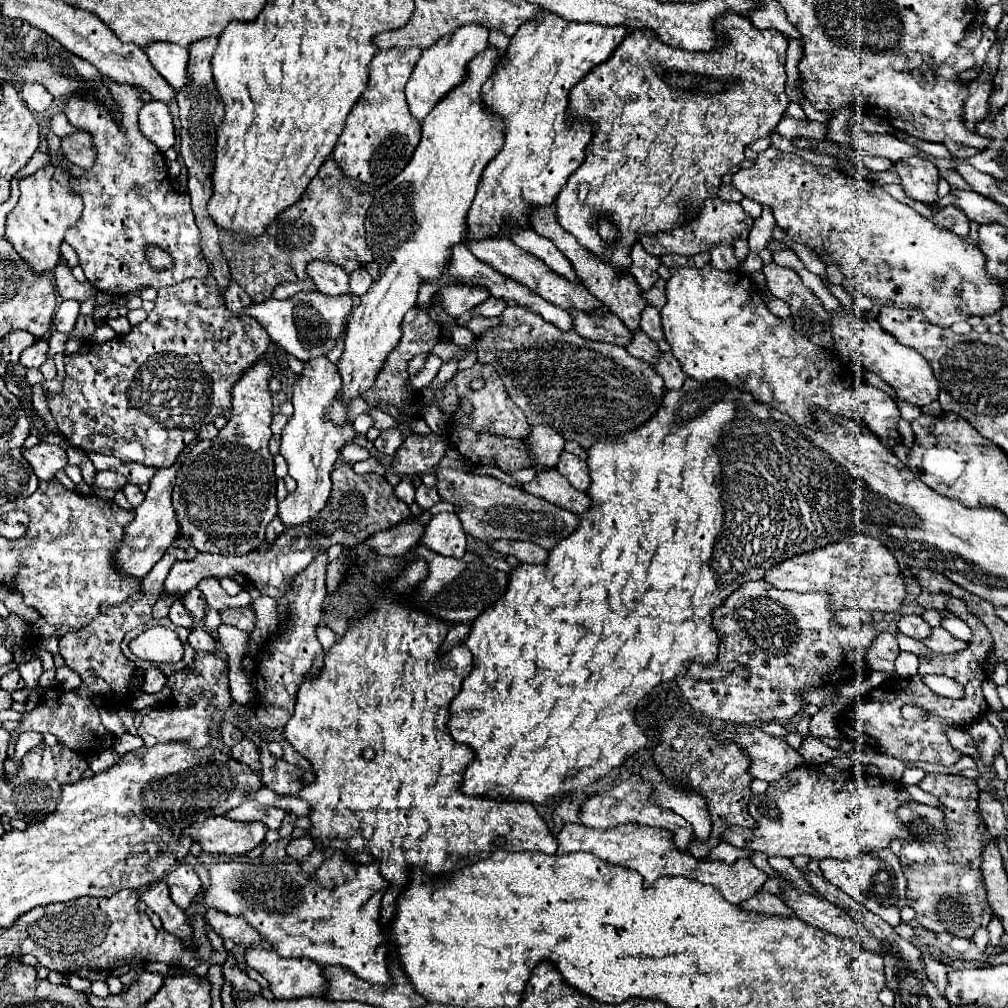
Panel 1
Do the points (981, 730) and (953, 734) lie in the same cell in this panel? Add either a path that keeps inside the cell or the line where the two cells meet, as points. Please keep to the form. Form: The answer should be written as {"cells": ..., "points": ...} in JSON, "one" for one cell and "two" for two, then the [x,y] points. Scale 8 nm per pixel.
{"cells":"two","points":[[965,729],[972,736],[972,739],[975,741],[976,747],[979,749],[979,758]]}

